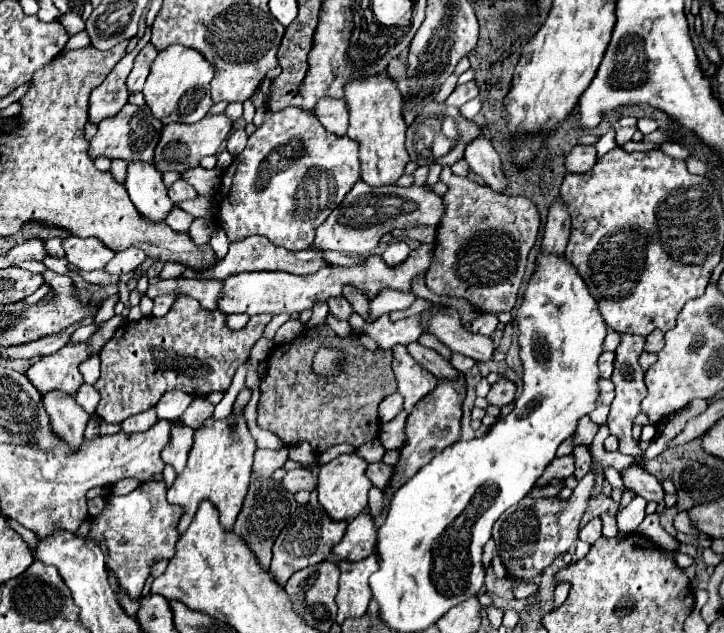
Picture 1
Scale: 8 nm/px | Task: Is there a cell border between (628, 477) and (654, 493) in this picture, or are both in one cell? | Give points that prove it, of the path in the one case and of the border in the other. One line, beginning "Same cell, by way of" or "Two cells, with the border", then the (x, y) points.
Same cell, by way of (649, 495)

